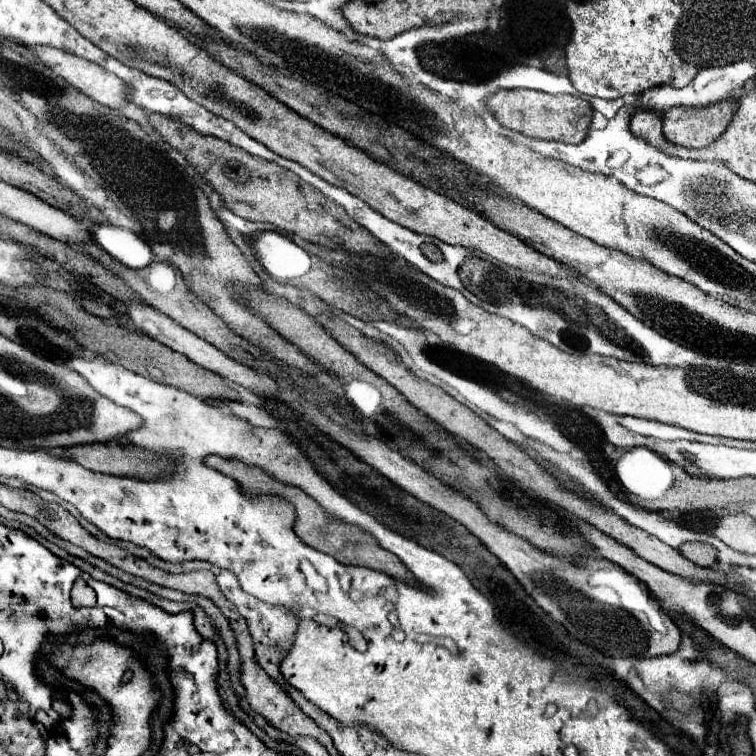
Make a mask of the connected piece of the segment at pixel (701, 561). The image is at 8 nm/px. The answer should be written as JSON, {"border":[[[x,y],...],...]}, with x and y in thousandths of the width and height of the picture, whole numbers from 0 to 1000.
{"border":[[[903,718],[898,731],[925,750],[943,750],[948,745],[948,729],[933,718]]]}

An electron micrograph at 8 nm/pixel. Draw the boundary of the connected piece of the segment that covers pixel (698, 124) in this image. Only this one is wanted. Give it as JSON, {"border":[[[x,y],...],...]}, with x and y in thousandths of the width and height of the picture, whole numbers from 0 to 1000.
{"border":[[[954,134],[935,144],[885,144],[877,152],[877,179],[890,192],[935,194],[967,163],[975,134]]]}

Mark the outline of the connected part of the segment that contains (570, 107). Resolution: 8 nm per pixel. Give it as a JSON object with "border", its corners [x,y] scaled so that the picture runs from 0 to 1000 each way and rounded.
{"border":[[[660,118],[644,128],[644,144],[671,171],[687,173],[705,184],[769,189],[782,163],[782,139],[761,126],[726,126],[700,118]]]}

